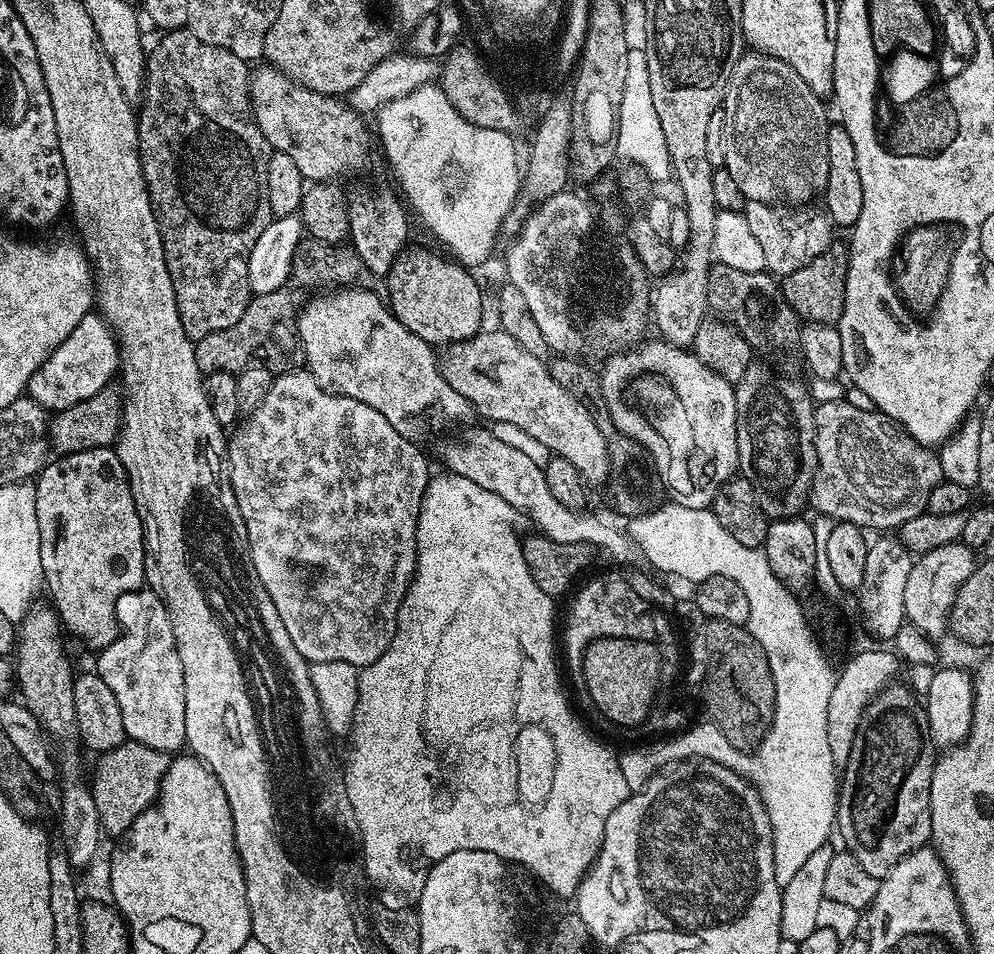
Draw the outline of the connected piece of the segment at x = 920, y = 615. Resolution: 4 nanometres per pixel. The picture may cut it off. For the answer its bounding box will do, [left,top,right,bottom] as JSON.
[904,542,978,638]

